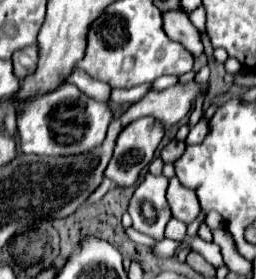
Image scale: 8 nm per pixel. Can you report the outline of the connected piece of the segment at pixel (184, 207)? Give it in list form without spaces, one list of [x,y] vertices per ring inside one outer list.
[[[171,178],[169,180],[169,190],[167,190],[167,200],[169,200],[169,206],[171,206],[171,212],[177,220],[185,222],[185,224],[191,224],[197,216],[199,216],[199,200],[197,196],[183,186],[179,184],[177,178]]]

